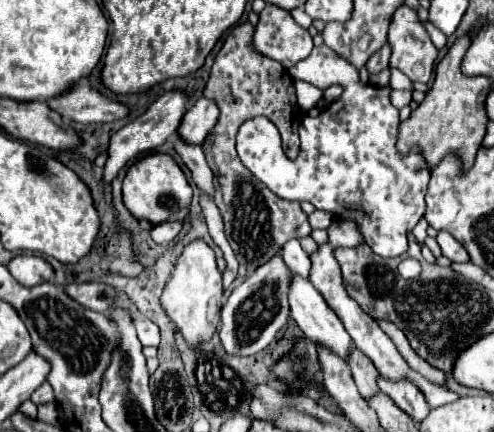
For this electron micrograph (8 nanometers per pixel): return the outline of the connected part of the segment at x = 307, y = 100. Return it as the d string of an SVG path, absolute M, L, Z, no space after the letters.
M302 80L296 82L296 92L298 92L298 106L302 112L310 112L324 94L320 88L314 88L312 84L306 84Z

